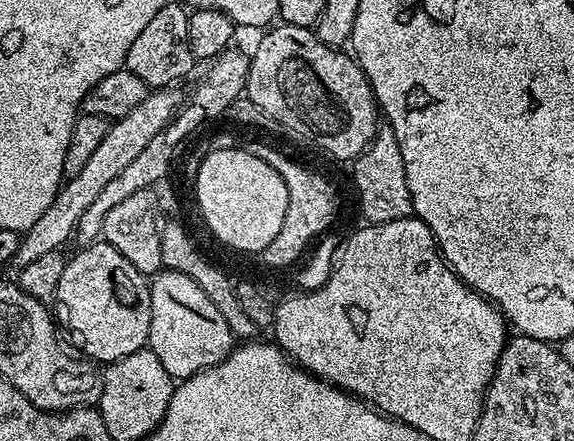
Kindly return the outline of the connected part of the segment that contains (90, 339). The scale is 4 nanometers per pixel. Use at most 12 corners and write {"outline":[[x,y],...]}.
{"outline":[[108,242],[69,257],[54,318],[96,364],[145,349],[150,282]]}

